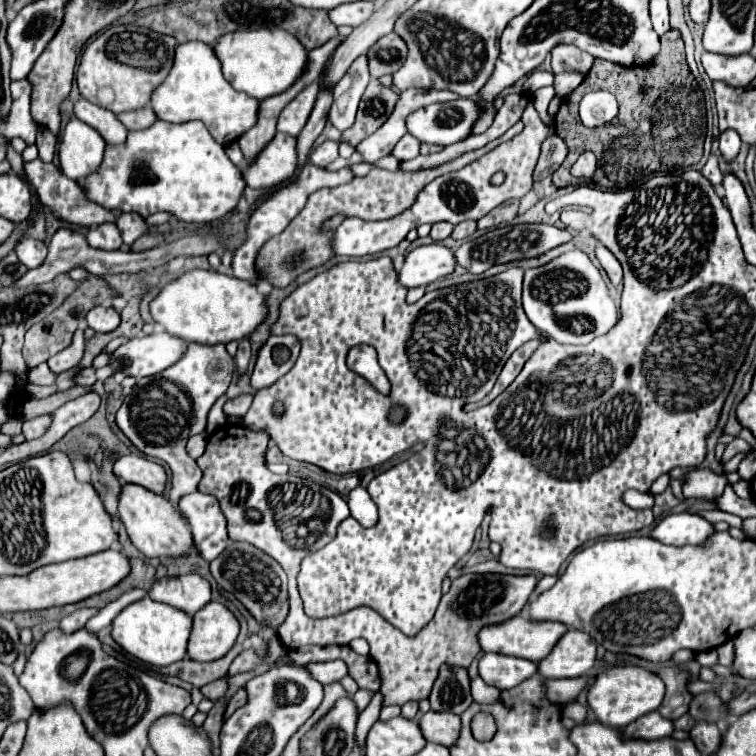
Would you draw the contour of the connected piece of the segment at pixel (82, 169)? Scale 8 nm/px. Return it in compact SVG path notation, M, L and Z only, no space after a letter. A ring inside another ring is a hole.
M70 119L64 127L58 147L60 169L74 181L94 173L104 157L106 141L90 125Z

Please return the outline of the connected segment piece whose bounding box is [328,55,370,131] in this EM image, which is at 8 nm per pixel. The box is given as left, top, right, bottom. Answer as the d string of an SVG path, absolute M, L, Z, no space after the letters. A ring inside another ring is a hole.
M360 55L350 65L350 69L340 79L340 83L334 87L334 101L332 101L328 119L336 129L344 131L346 127L350 127L354 123L354 115L356 115L360 97L362 97L368 81L370 81L368 55Z

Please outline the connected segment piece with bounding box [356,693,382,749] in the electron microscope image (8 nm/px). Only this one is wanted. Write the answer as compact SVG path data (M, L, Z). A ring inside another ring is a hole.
M374 693L370 705L360 713L358 717L358 725L356 725L356 739L360 743L360 749L364 747L364 739L366 739L366 733L370 731L370 727L376 723L378 715L380 715L380 709L382 709L382 699L378 699L378 695Z

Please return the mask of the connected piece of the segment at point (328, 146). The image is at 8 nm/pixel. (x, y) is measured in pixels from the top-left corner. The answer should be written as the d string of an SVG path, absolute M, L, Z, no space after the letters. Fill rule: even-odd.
M324 141L320 147L316 147L316 151L312 153L310 161L314 165L320 165L320 167L326 167L330 165L332 161L338 159L338 141Z

